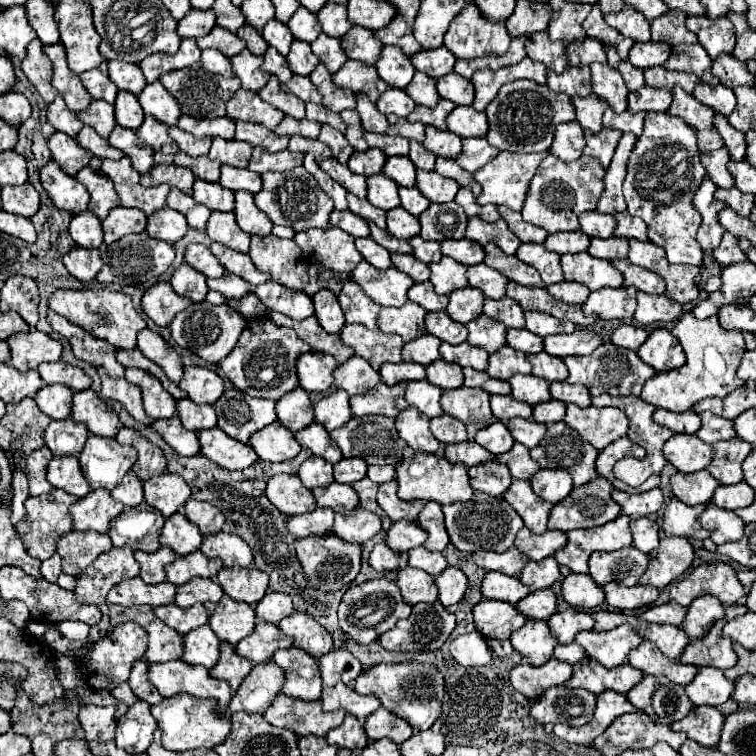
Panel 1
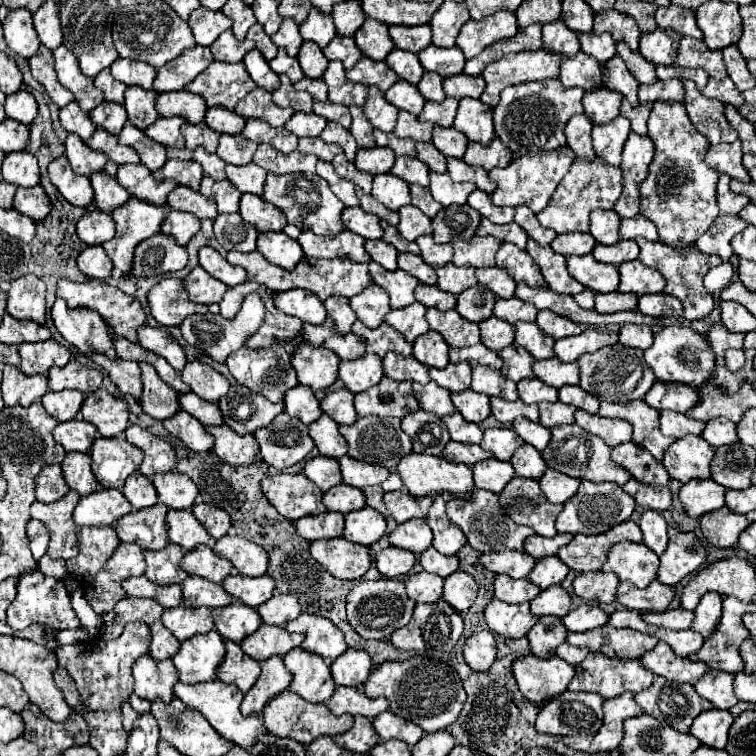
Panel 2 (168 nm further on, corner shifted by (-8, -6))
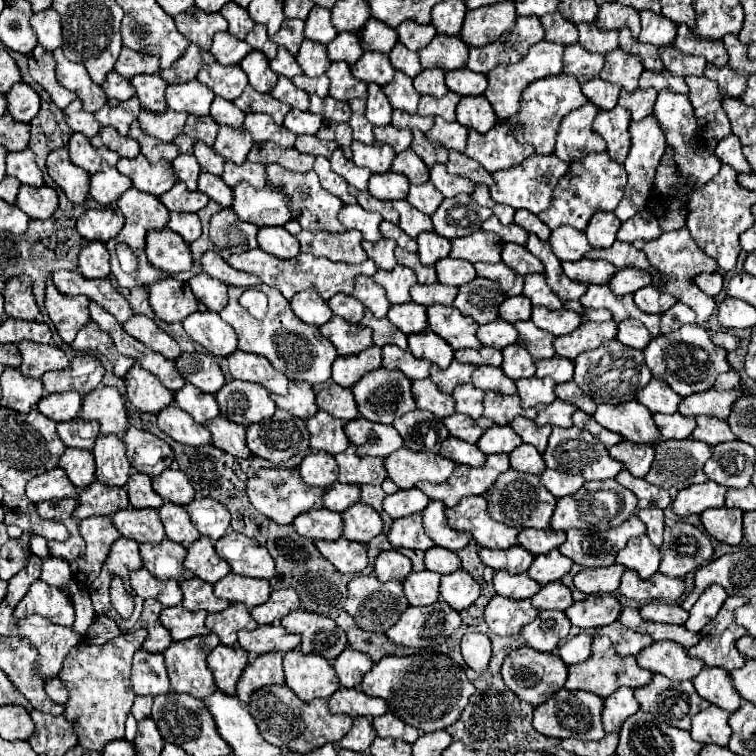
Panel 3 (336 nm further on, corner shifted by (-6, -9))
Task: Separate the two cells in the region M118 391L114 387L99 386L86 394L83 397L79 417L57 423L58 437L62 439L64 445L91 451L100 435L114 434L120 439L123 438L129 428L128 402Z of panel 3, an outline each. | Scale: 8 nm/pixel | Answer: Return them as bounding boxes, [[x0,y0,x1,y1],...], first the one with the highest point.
[[79,386,129,439],[57,417,101,451]]

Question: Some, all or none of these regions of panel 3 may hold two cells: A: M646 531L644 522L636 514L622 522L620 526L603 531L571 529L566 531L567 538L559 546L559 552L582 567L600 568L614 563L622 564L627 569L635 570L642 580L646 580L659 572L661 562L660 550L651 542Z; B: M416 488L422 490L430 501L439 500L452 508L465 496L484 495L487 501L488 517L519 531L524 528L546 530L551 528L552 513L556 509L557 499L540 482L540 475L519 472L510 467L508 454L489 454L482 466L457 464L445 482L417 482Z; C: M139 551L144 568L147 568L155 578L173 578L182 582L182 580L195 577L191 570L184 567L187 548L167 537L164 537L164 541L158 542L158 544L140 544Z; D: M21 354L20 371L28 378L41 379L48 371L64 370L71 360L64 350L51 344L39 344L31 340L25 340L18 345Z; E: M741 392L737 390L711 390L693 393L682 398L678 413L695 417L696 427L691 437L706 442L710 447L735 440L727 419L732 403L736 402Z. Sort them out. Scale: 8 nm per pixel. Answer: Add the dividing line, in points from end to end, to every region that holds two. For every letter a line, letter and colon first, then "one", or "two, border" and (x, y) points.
A: two, border (645, 534), (633, 537), (615, 556), (615, 562)
B: two, border (510, 467), (496, 480), (484, 494)
C: one
D: one
E: two, border (695, 417), (704, 414), (726, 420)

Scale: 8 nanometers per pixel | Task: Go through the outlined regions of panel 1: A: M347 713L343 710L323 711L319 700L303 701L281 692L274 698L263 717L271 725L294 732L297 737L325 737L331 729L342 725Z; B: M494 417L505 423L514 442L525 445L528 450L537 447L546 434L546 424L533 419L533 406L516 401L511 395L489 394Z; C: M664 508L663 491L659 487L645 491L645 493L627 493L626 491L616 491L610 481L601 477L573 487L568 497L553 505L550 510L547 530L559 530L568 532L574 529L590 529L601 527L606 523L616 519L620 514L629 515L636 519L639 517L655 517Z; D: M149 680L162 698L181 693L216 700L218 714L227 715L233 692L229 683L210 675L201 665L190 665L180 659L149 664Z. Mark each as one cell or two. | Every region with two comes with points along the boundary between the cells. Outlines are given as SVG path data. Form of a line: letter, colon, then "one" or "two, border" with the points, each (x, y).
A: one
B: two, border (532, 418), (516, 416), (512, 417), (505, 424)
C: two, border (614, 489), (610, 495), (620, 506), (621, 513)
D: one

